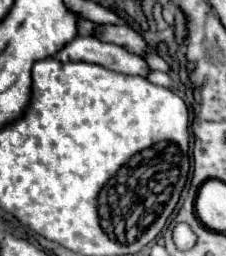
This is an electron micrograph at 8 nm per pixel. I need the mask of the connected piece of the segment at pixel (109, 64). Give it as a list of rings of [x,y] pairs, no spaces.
[[[74,37],[54,57],[62,63],[66,61],[96,63],[110,71],[120,71],[128,75],[146,77],[146,73],[150,71],[146,61],[140,55],[128,53],[124,47],[114,43],[102,43],[96,37]]]

